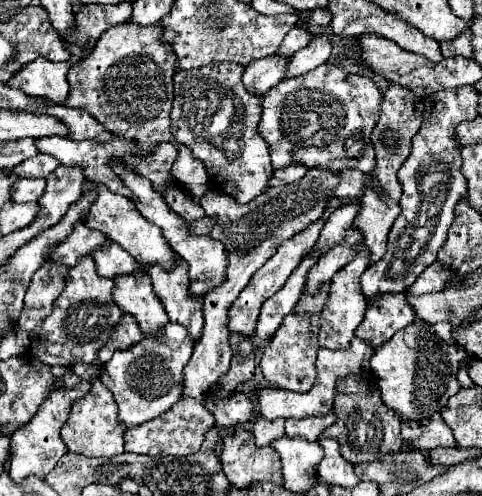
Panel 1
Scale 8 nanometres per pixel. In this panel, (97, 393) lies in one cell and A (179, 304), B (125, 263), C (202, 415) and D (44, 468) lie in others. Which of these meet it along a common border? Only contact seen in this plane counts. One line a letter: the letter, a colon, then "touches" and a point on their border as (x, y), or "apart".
A: apart
B: apart
C: touches (123, 440)
D: touches (68, 415)

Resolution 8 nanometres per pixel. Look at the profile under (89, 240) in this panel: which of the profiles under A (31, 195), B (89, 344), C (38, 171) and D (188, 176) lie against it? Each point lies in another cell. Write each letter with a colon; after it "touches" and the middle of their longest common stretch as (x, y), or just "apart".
A: apart
B: touches (79, 260)
C: apart
D: apart

